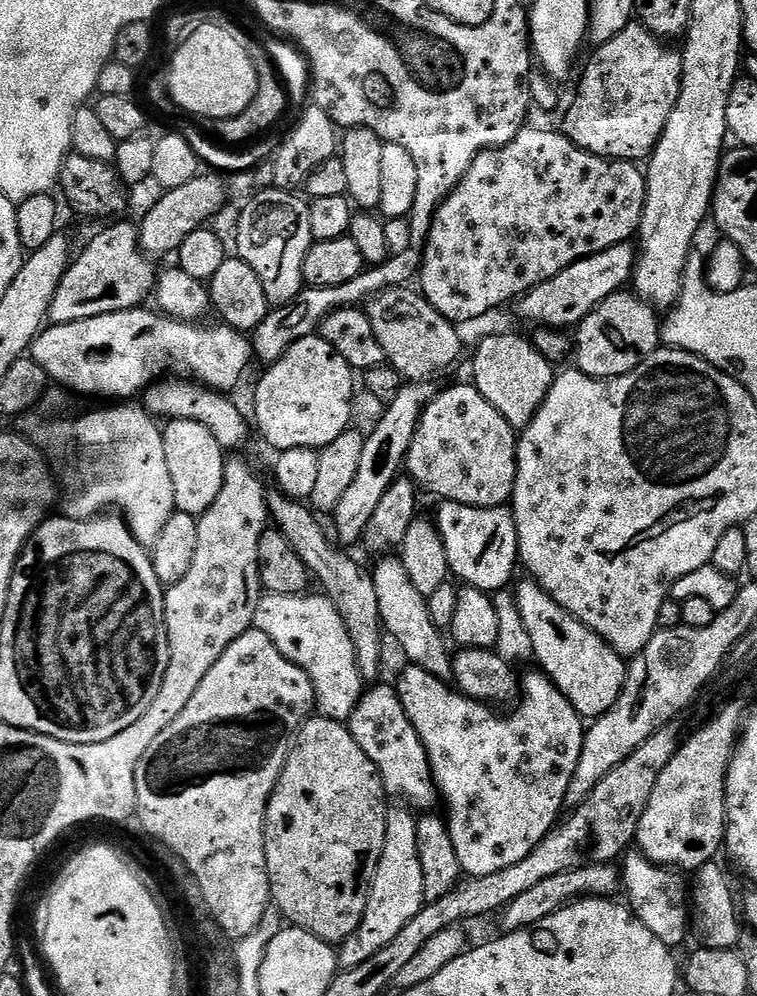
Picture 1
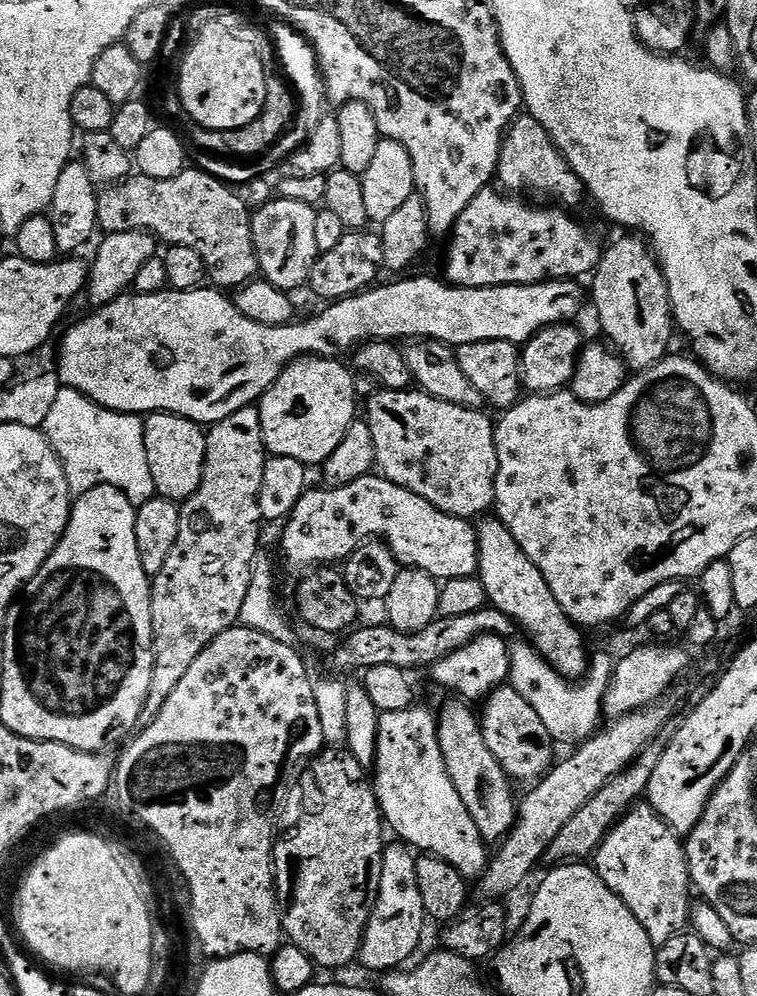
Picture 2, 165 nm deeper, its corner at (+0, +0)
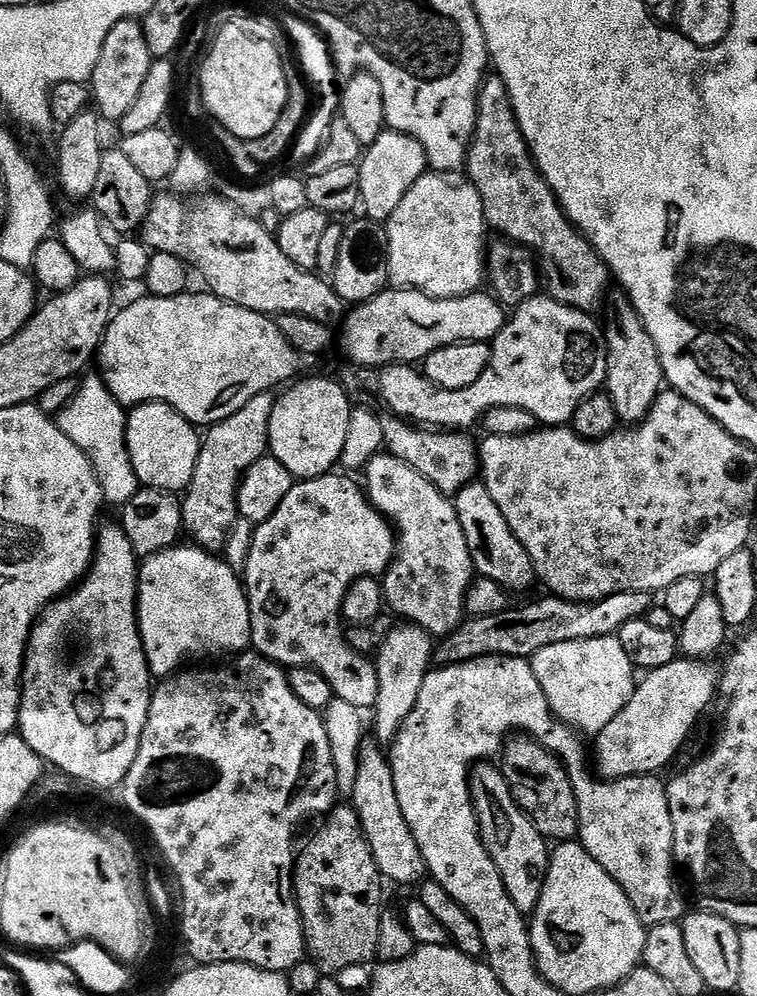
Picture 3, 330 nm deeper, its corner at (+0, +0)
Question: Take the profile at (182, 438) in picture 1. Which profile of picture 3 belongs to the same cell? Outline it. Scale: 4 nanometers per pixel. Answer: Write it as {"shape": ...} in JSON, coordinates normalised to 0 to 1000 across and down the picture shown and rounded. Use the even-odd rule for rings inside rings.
{"shape":[[[181,406],[169,414],[166,448],[177,476],[192,490],[207,490],[210,494],[238,496],[256,480],[256,468],[262,468],[266,435],[222,406]]]}

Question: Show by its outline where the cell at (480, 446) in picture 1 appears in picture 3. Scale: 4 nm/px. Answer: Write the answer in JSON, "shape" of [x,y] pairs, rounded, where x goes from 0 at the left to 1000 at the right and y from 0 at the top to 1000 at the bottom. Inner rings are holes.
{"shape":[[[519,418],[506,419],[503,423],[511,455],[552,472],[587,497],[600,498],[625,483],[625,476],[631,472],[631,452],[627,445],[616,439],[620,437],[600,432],[561,432]]]}

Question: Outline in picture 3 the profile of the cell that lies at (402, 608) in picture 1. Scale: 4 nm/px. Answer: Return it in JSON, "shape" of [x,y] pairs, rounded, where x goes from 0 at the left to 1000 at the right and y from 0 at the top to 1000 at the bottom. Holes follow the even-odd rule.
{"shape":[[[635,765],[622,772],[618,792],[624,798],[624,808],[629,814],[634,840],[642,849],[642,857],[647,857],[658,873],[663,890],[668,890],[668,898],[674,898],[674,906],[679,906],[687,916],[707,917],[716,902],[716,894],[721,890],[725,844],[711,837],[705,825],[700,825],[684,805],[679,805],[679,797],[654,766]]]}

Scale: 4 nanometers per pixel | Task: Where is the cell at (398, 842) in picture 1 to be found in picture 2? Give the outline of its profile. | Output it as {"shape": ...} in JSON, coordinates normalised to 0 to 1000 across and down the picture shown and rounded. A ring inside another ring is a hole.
{"shape":[[[514,846],[507,852],[499,902],[481,940],[476,943],[473,968],[491,976],[502,976],[501,978],[532,973],[540,967],[538,964],[555,952],[555,943],[560,940],[560,928],[563,929],[557,897],[552,895],[550,859],[540,848],[522,846]]]}

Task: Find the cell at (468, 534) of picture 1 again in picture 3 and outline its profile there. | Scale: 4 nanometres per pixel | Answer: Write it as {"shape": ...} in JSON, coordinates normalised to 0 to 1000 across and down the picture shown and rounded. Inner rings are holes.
{"shape":[[[435,476],[431,478],[416,478],[408,482],[398,482],[387,485],[383,496],[378,496],[373,508],[367,508],[367,512],[362,512],[362,516],[357,516],[357,520],[351,524],[337,527],[338,535],[328,549],[328,558],[322,561],[320,567],[320,585],[324,594],[328,595],[328,607],[330,608],[330,620],[333,621],[333,645],[332,650],[343,658],[362,666],[374,669],[376,672],[383,671],[412,671],[420,677],[425,677],[425,681],[431,681],[431,685],[436,685],[439,690],[439,698],[445,703],[457,705],[462,709],[477,713],[491,713],[497,710],[497,702],[499,701],[499,677],[497,676],[497,668],[487,660],[481,659],[477,655],[470,655],[458,645],[457,631],[452,626],[449,617],[449,609],[457,600],[457,592],[462,592],[462,588],[473,580],[480,578],[506,579],[510,571],[518,567],[518,560],[523,556],[523,535],[509,518],[489,505],[486,499],[477,487],[470,486],[464,477],[460,476]]]}

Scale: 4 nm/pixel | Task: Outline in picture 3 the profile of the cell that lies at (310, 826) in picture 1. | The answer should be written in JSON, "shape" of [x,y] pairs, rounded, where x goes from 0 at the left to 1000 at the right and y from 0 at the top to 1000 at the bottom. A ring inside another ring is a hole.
{"shape":[[[445,809],[433,816],[417,840],[392,858],[388,868],[388,891],[396,921],[402,927],[402,950],[404,960],[429,981],[439,982],[444,976],[470,972],[485,964],[495,965],[499,954],[499,930],[509,915],[507,891],[499,869],[489,857],[489,849],[481,840],[473,817],[464,809]]]}

